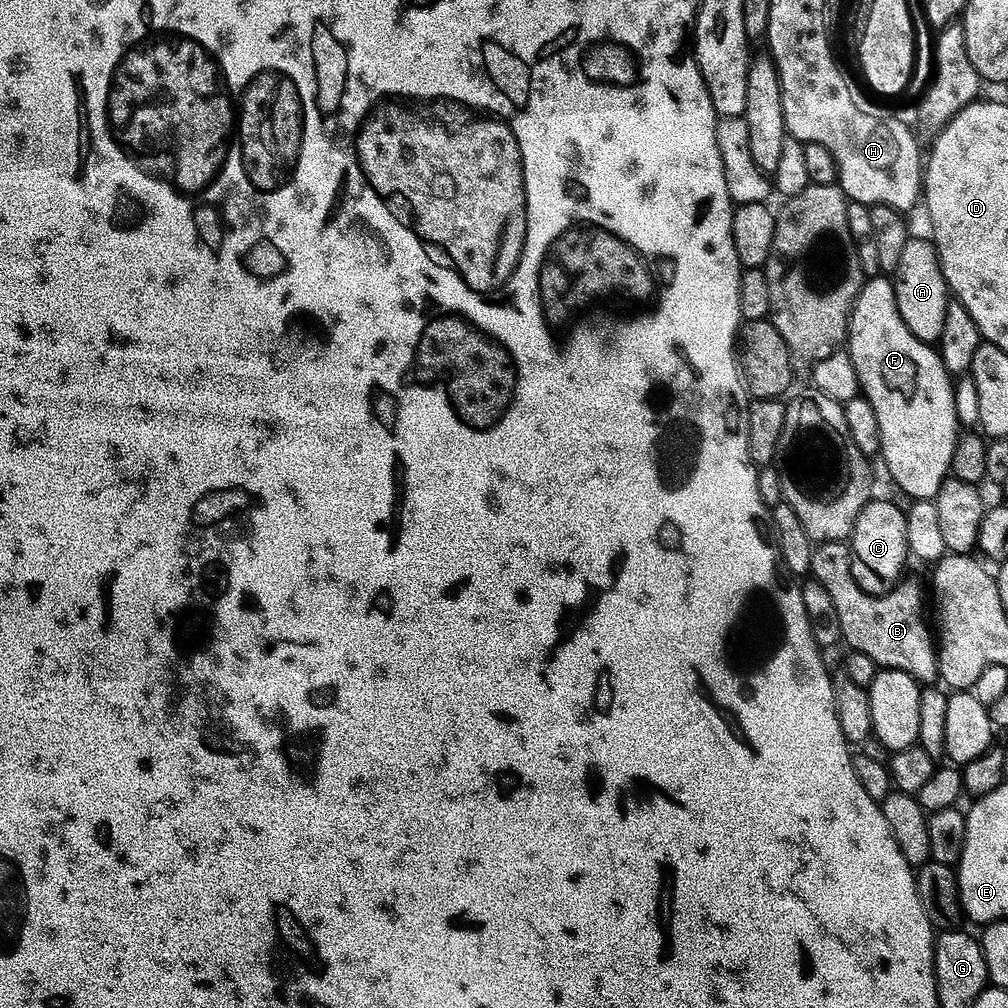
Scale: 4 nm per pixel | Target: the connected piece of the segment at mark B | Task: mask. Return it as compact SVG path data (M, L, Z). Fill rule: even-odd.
M847 543L816 544L812 554L811 579L821 583L830 594L834 607L838 610L841 622L843 643L849 644L856 652L861 652L868 660L873 660L880 670L898 670L902 674L910 674L921 685L932 686L941 679L939 668L938 644L934 639L934 628L924 621L924 592L916 584L901 582L887 592L885 596L871 596L858 586L852 573L852 550Z

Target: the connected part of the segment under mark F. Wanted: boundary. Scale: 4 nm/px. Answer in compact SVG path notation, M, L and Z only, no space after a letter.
M887 275L869 279L864 285L852 310L846 344L860 375L863 395L874 406L874 414L878 414L878 430L882 430L882 461L893 482L906 495L913 496L913 501L935 501L940 487L952 471L952 459L961 435L960 416L956 413L956 388L952 385L954 377L946 370L939 351L933 345L914 338L910 326L902 322L902 314L896 305L896 286Z

